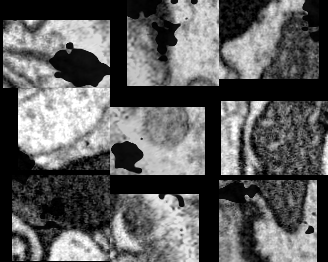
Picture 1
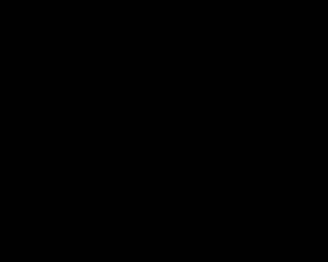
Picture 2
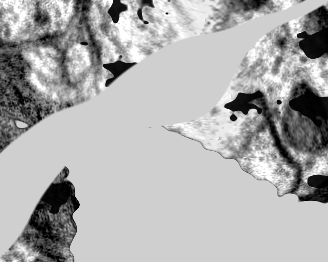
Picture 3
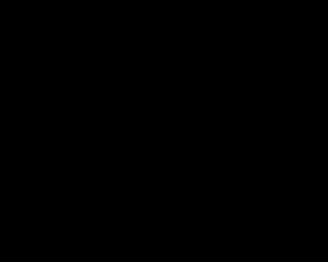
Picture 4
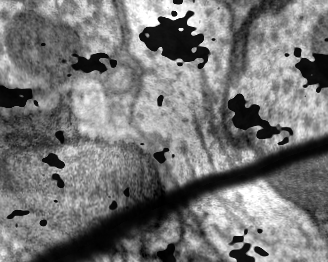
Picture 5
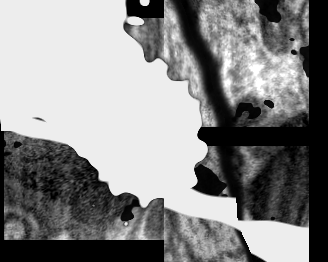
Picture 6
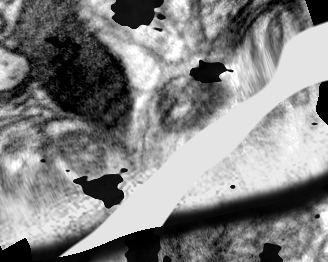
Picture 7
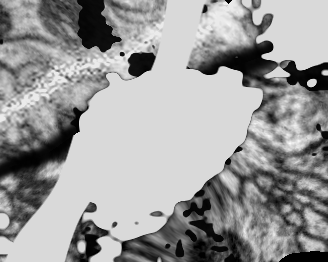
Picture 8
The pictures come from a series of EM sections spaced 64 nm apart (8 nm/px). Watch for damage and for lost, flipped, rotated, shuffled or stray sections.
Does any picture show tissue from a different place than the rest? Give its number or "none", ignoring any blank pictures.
8

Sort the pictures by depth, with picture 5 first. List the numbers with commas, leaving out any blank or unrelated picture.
5, 6, 3, 7, 1

